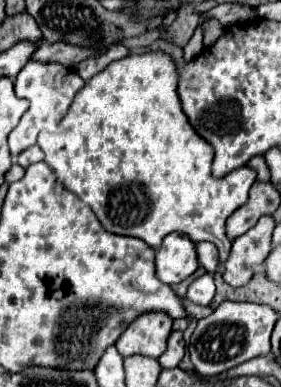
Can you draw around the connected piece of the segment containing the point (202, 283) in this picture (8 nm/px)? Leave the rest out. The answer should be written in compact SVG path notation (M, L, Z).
M204 274L200 276L198 280L194 280L188 288L188 296L186 296L190 302L194 304L202 304L202 306L208 306L214 298L214 278L210 274Z

